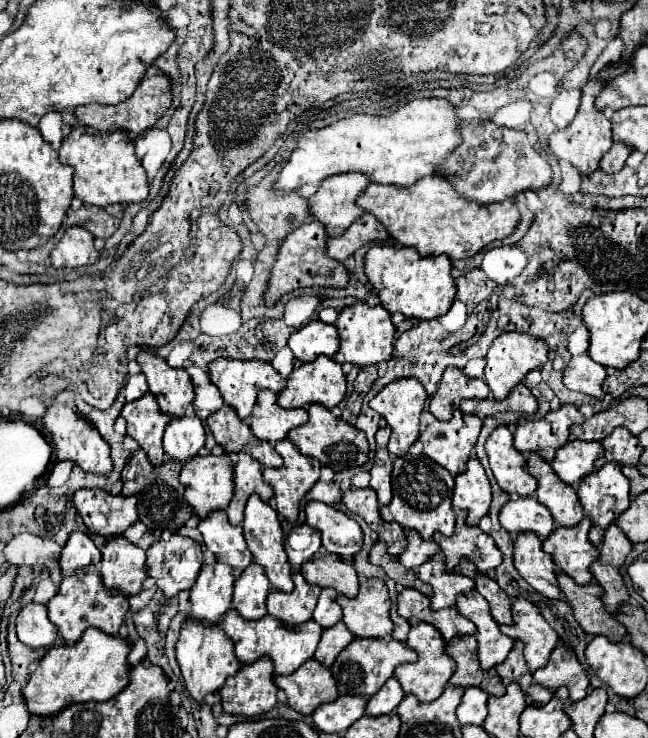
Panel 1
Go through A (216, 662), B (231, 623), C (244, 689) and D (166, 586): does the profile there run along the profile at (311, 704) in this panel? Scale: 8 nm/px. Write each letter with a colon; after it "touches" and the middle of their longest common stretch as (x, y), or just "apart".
A: apart
B: touches (296, 669)
C: touches (275, 682)
D: apart

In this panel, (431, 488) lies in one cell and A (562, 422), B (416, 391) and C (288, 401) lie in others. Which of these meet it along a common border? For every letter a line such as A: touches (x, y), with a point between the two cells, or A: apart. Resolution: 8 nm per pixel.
A: apart
B: touches (400, 455)
C: apart

